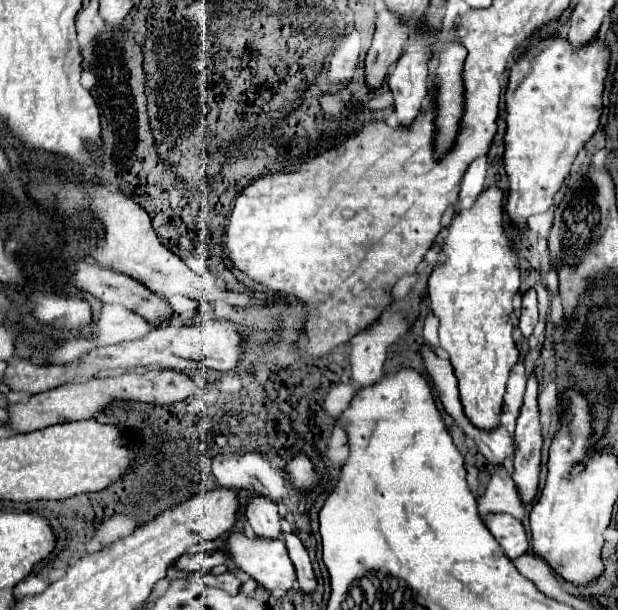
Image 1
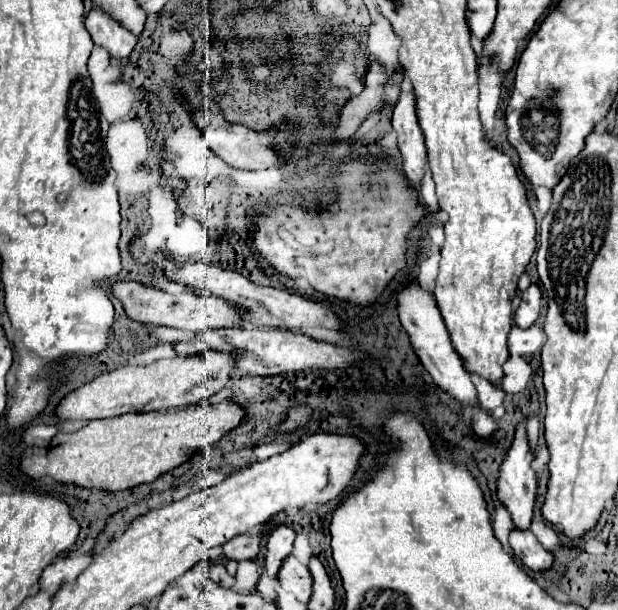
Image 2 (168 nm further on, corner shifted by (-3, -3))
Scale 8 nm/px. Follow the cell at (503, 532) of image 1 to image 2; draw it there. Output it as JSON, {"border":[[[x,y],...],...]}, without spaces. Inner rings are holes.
{"border":[[[513,528],[509,534],[509,546],[513,548],[513,554],[533,572],[547,570],[553,564],[551,552],[543,550],[543,546],[537,542],[531,530]]]}

